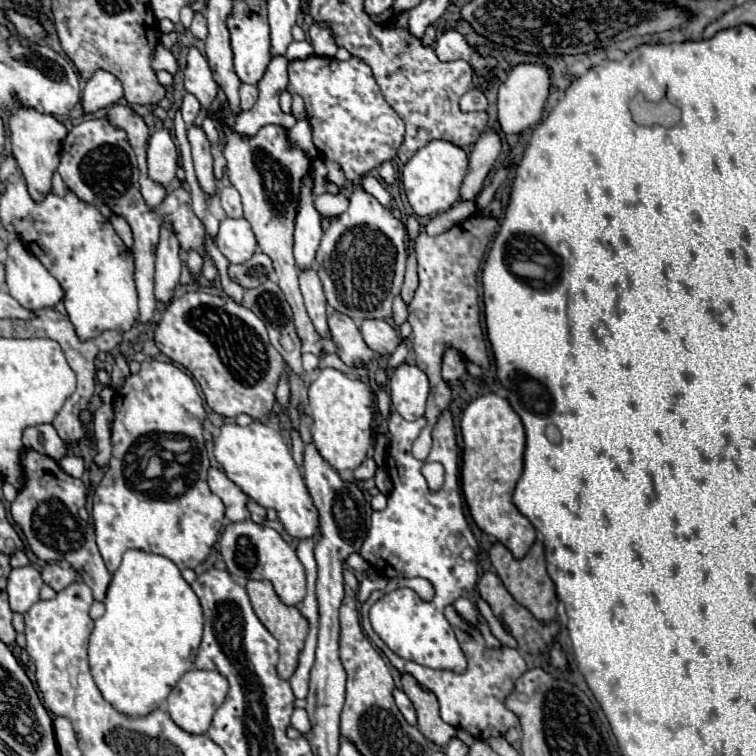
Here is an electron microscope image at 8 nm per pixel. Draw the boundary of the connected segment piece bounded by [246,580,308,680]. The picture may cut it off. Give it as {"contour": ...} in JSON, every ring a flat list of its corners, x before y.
{"contour":[[248,580,246,584,246,592,250,596,250,602,252,602,252,608,256,612,256,616,260,618,260,622,266,626,266,630,278,640,280,648,280,662,278,662,278,676,282,680,288,680,296,666,298,666,298,656,304,648,304,640,308,636,308,620,300,614,300,610,296,606,286,606,284,602,280,602,278,594,274,592,272,584,268,580]]}

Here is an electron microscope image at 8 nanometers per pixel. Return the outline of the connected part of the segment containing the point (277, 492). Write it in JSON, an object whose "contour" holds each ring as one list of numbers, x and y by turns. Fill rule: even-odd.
{"contour":[[252,422,250,426,222,424,220,434,214,438,214,456,224,468,226,476,236,482,254,502,278,512,278,518,290,536,298,540,318,536,318,510,312,504,302,472,292,460,292,454,276,428,262,422]]}

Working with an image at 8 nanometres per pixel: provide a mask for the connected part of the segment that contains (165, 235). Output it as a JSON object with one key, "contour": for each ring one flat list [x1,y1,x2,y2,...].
{"contour":[[162,226,160,244,156,248,156,282,154,296,158,302,170,302,180,282,180,246,170,226]]}

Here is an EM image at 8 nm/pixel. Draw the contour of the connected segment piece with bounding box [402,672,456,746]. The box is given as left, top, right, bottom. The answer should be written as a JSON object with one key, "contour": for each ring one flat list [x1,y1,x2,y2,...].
{"contour":[[402,674,402,690,406,692,406,696,412,700,416,714,418,714,418,730,436,746,446,746,454,736,456,736,456,728,446,724,440,718,438,712,438,700,436,696,422,688,410,674]]}

